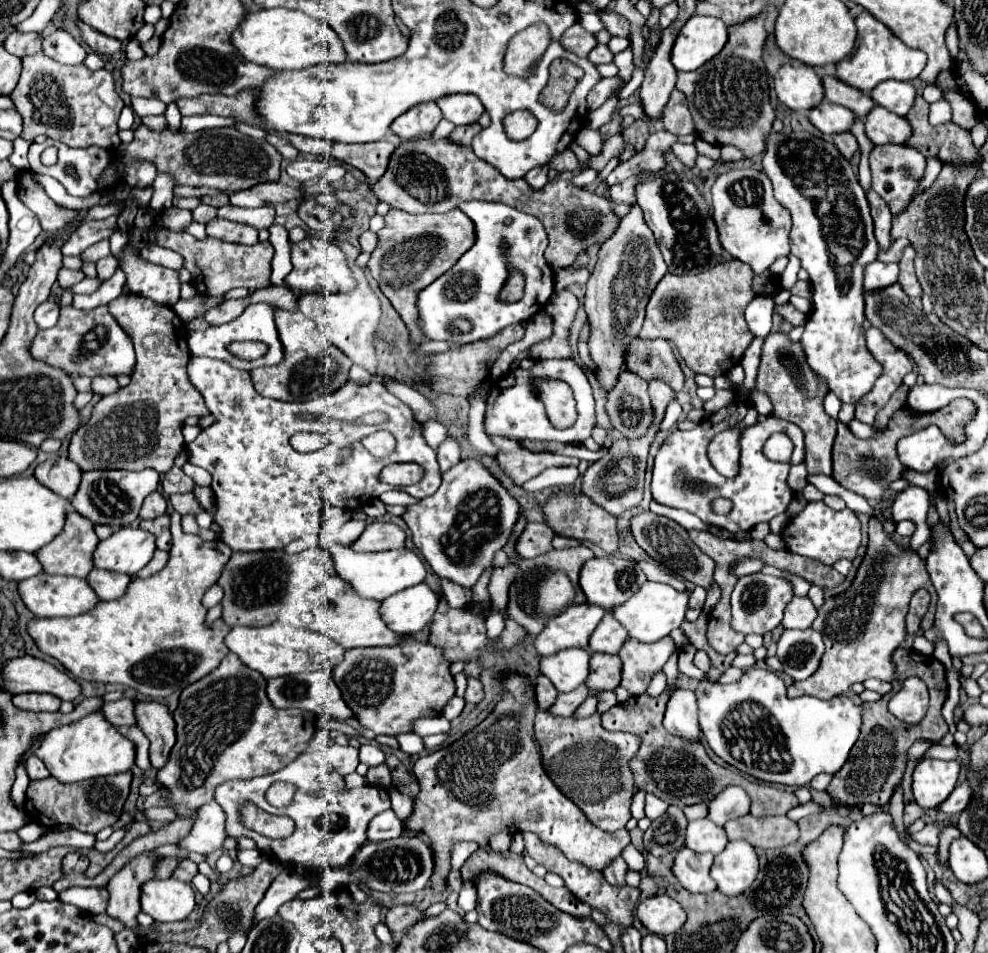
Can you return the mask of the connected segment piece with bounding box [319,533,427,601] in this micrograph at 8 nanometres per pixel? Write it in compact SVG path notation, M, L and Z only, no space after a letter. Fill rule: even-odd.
M321 533L319 543L333 555L337 575L343 577L357 593L361 593L361 597L367 597L367 599L383 601L389 595L395 595L395 593L399 593L407 587L423 583L423 579L427 575L427 569L425 569L423 561L407 547L389 549L389 551L381 551L381 553L357 553L349 547L337 545L333 539L327 539L325 533ZM371 583L377 583L377 587L371 587Z

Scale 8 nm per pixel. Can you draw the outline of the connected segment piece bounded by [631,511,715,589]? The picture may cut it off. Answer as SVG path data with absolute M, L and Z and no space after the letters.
M641 511L635 517L631 517L631 533L637 541L637 545L655 561L663 563L671 573L691 581L693 585L709 587L713 583L713 571L715 571L715 561L707 557L689 537L689 533L675 521L655 515L651 511Z

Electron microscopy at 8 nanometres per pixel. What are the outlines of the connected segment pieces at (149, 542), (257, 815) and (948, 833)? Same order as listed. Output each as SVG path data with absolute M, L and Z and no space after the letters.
M123 527L109 539L97 545L97 567L115 573L135 575L141 571L155 553L155 535L143 529Z
M245 807L245 825L249 825L249 829L253 829L269 839L289 837L295 829L295 823L289 817L261 813L261 809L253 809L253 807Z
M949 827L945 829L945 833L941 833L941 853L939 853L939 863L941 865L947 865L947 857L949 857L949 845L959 839L961 833L957 827Z

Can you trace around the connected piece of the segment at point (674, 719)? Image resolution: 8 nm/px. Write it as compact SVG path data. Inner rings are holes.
M677 689L671 695L663 725L675 737L683 737L687 741L701 741L701 727L697 719L697 699L693 691Z

